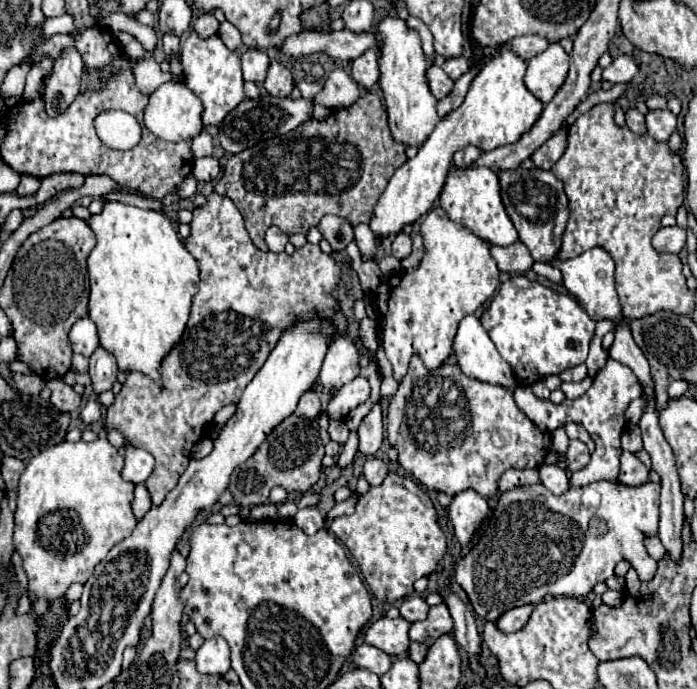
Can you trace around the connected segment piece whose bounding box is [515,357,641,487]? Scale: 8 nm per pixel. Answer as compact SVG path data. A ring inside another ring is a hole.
M609 357L605 367L601 367L597 371L595 381L587 389L587 393L577 397L577 399L565 399L563 403L555 405L551 401L535 397L529 387L517 387L515 389L515 403L541 429L553 431L553 429L557 429L557 427L561 427L565 423L579 423L579 425L583 425L587 429L587 433L595 441L597 449L591 455L587 467L574 472L571 476L571 486L581 487L591 482L601 481L601 479L605 479L605 481L615 481L617 479L617 475L619 475L621 433L623 433L623 429L627 425L625 423L625 409L639 395L641 395L641 387L637 383L635 373L631 373L631 369L627 369L625 365L621 365L619 361Z

